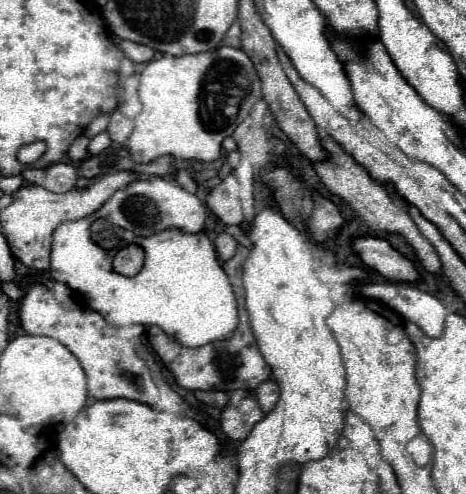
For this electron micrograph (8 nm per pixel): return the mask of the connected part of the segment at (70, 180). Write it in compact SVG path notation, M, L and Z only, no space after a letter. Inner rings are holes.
M59 162L59 164L51 164L47 168L41 168L41 170L23 170L21 176L29 182L29 184L39 184L51 192L67 192L75 186L77 182L77 168L73 164L65 164L65 162Z

